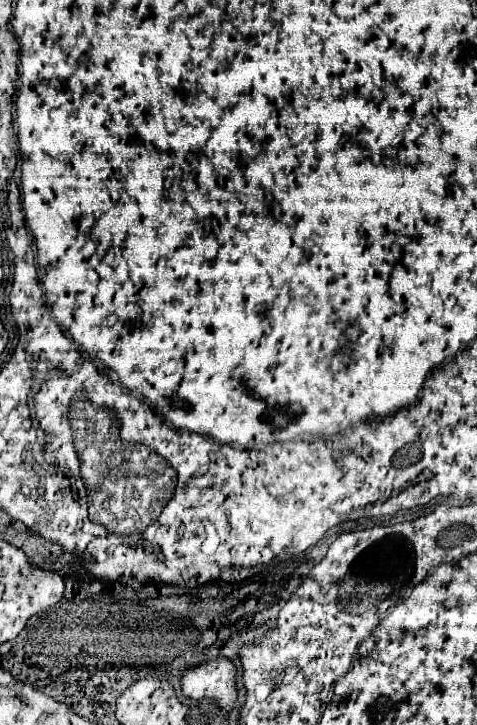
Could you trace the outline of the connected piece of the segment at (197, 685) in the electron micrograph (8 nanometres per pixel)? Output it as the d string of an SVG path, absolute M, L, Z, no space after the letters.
M217 657L201 667L193 667L183 673L183 695L191 699L211 699L223 709L233 709L235 689L235 667L229 659Z

